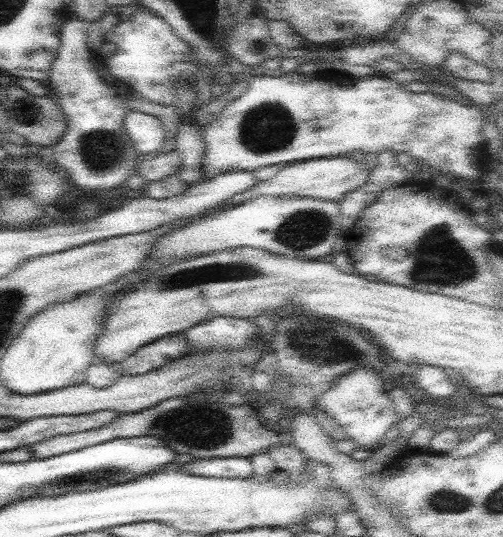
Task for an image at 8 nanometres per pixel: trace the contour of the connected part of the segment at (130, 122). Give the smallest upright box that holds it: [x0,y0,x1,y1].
[123,110,164,156]

